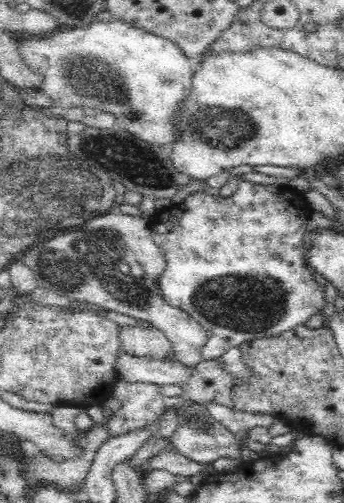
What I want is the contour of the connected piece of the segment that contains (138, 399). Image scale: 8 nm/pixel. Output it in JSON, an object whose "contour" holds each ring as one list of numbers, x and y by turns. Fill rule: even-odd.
{"contour":[[118,379,113,384,112,393,120,397,122,406,109,421,104,419,101,423,109,428,110,437,133,431,163,417,166,408,164,397,159,394,159,386,127,383]]}

